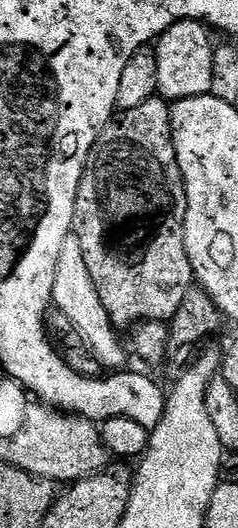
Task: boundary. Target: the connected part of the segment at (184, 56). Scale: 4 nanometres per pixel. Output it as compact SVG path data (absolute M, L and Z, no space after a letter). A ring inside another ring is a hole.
M181 20L163 32L156 41L156 92L167 101L207 95L212 89L216 45L210 41L211 29L200 20ZM167 96L167 97L166 97Z

